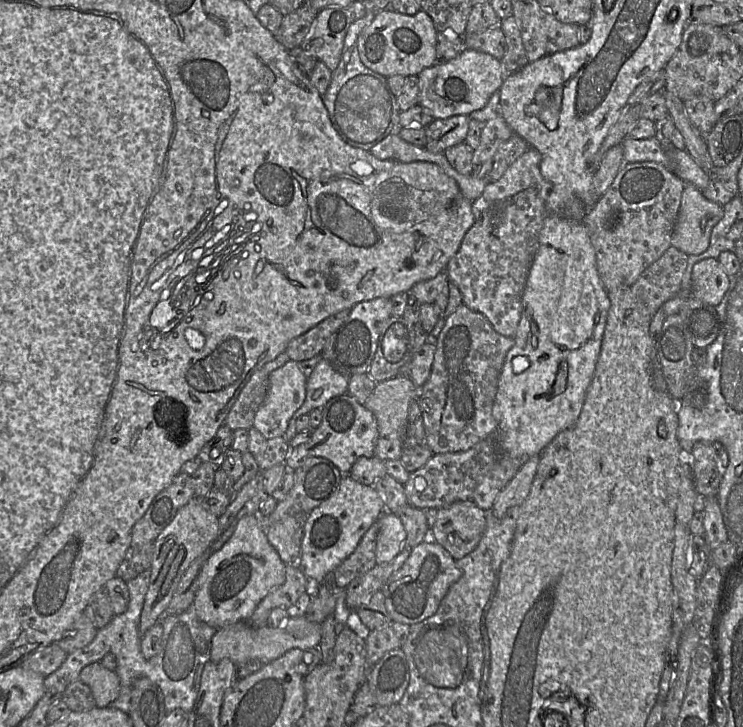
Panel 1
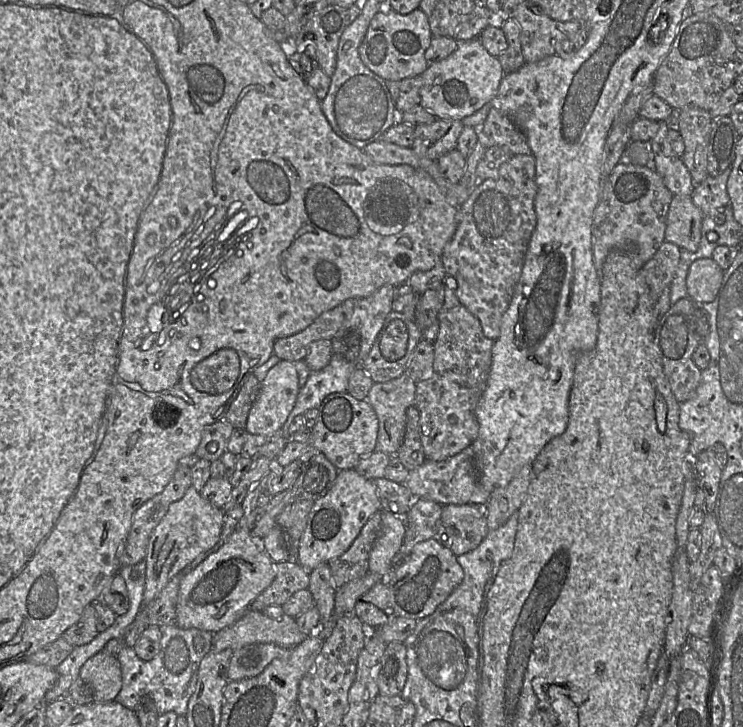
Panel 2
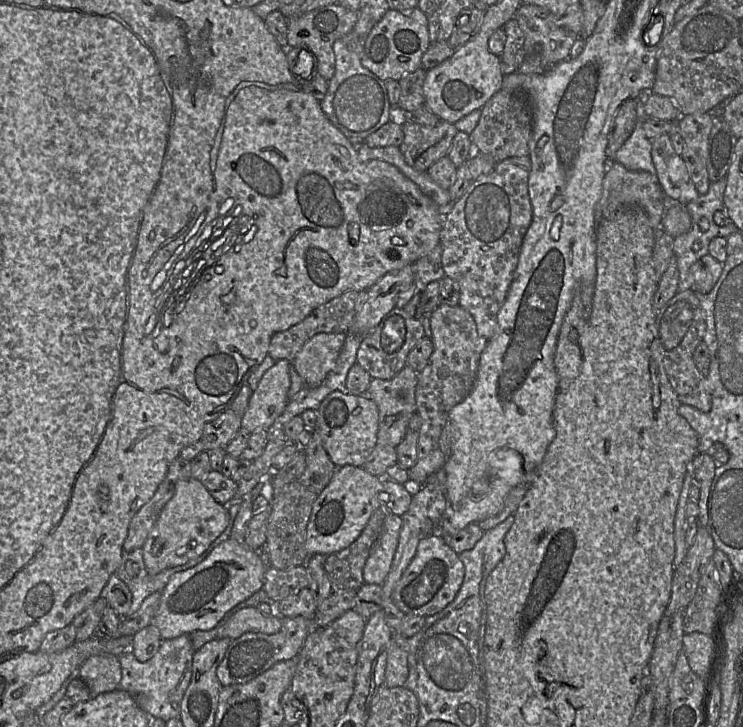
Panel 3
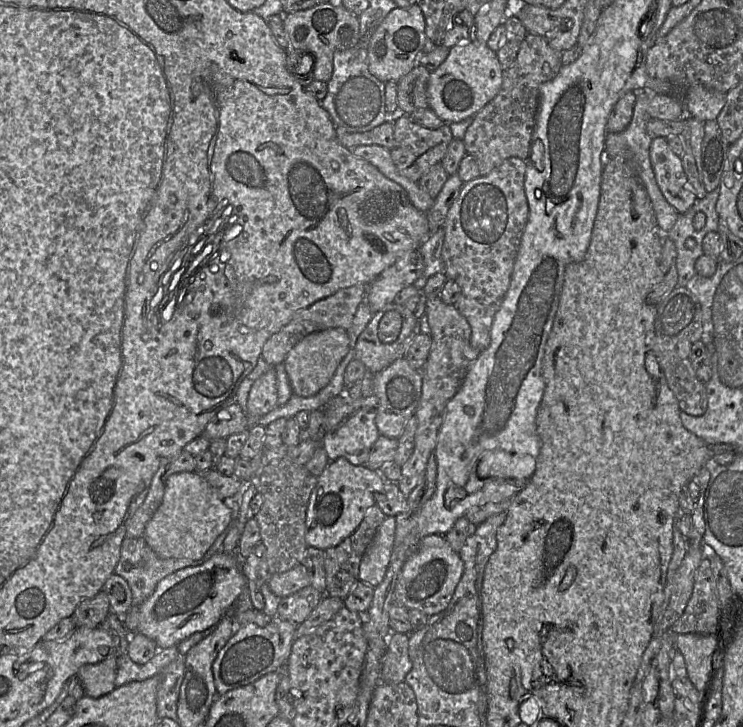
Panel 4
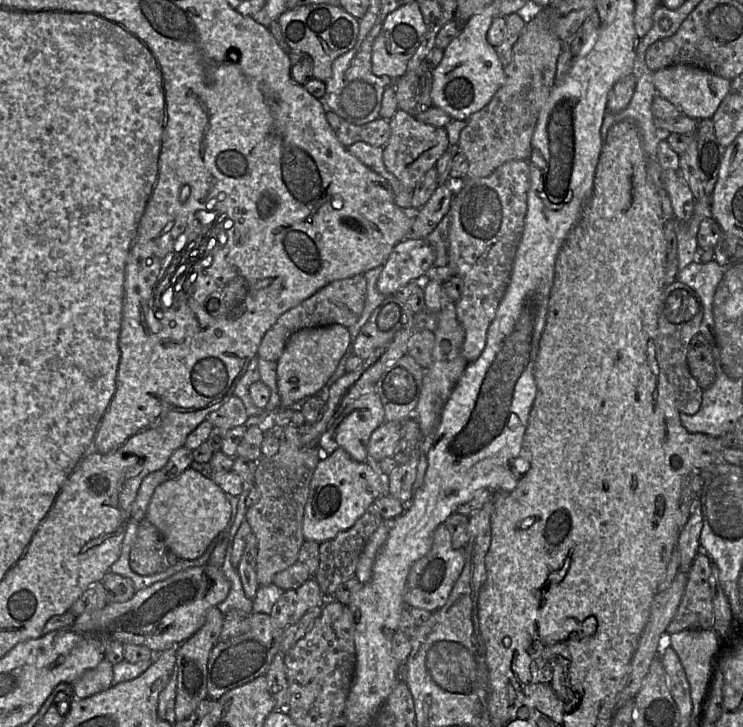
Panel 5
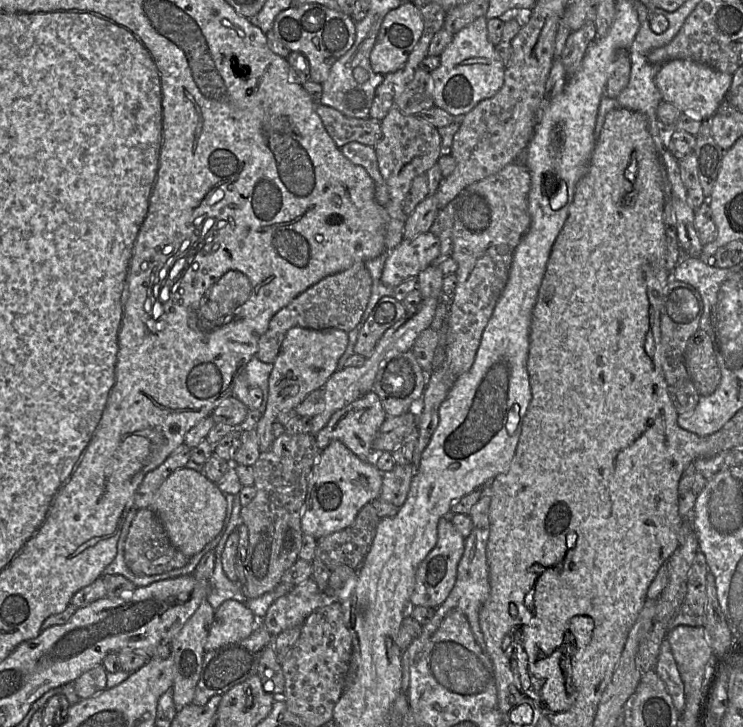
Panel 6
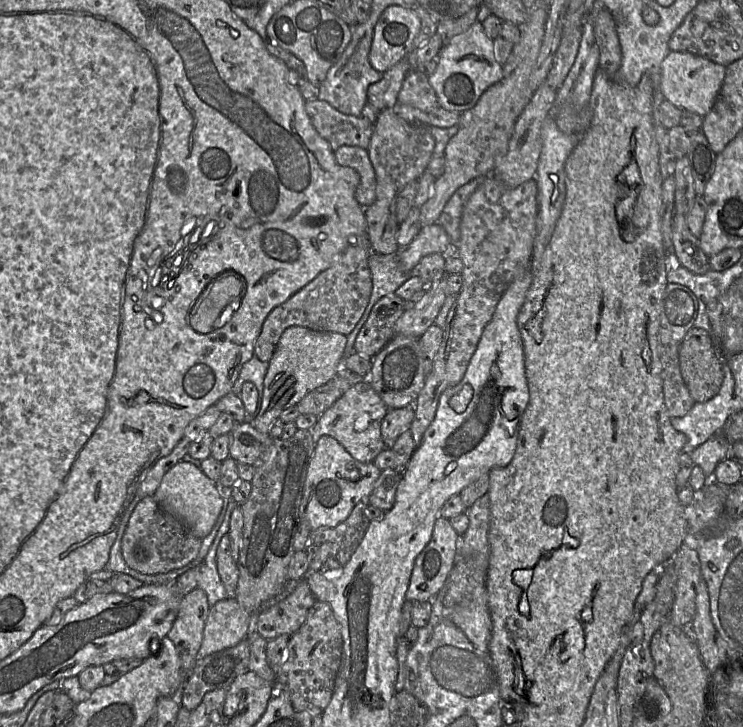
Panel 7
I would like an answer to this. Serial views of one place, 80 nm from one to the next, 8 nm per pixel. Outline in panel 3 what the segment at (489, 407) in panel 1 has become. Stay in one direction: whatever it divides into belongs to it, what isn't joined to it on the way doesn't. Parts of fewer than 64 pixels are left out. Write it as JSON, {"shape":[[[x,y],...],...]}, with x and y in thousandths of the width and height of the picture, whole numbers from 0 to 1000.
{"shape":[[[594,417],[577,435],[577,446],[583,486],[576,501],[563,513],[563,527],[560,531],[560,567],[567,576],[561,608],[561,634],[556,642],[548,646],[550,660],[544,666],[555,681],[564,675],[576,656],[594,645],[600,635],[602,627],[596,623],[591,612],[594,596],[600,585],[606,564],[633,542],[642,519],[647,486],[657,470],[655,466],[643,459],[635,433],[618,420],[603,421]]]}

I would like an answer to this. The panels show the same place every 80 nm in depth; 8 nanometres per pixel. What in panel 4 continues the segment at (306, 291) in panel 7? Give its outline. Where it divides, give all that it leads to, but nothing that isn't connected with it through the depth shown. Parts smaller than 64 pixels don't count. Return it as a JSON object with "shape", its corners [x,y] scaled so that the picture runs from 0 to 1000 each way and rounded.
{"shape":[[[480,391],[460,396],[452,403],[425,414],[416,422],[400,428],[392,442],[355,472],[351,490],[366,505],[381,499],[390,481],[410,462],[443,451],[470,453],[483,418],[491,409],[493,392]]]}

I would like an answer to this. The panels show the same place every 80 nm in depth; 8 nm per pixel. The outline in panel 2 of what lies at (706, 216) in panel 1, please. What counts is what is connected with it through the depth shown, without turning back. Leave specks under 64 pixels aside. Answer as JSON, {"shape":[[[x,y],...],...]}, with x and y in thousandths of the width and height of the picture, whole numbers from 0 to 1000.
{"shape":[[[907,270],[898,296],[895,330],[930,347],[941,343],[946,296],[930,270]]]}

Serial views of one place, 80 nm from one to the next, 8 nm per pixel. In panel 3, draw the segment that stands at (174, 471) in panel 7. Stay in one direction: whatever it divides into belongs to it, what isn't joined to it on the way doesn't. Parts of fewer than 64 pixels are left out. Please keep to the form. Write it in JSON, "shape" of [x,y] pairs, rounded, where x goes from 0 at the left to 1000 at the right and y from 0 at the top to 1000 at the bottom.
{"shape":[[[254,656],[238,662],[233,684],[219,697],[191,752],[198,787],[209,791],[271,765],[299,735],[307,718],[308,703],[289,689],[269,660]]]}

